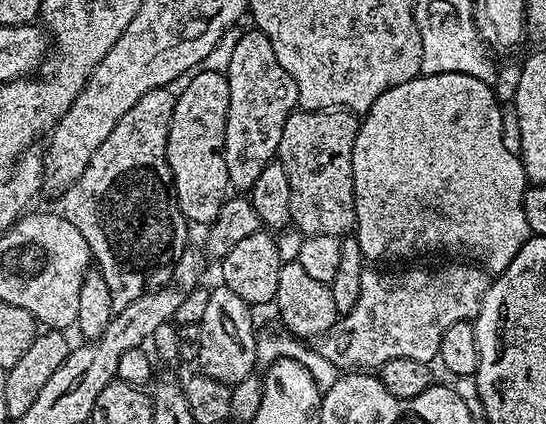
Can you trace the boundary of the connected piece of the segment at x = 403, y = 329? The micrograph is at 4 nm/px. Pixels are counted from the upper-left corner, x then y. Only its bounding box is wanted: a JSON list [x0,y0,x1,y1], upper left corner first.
[314,261,489,372]

